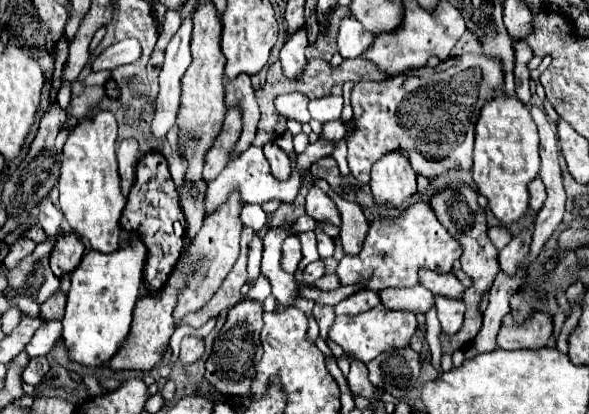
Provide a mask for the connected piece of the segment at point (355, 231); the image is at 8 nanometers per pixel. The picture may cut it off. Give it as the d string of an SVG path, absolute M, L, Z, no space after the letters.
M309 169L302 172L302 177L311 177L312 184L319 186L335 202L339 214L341 214L341 234L339 234L339 238L341 238L343 250L347 254L357 254L361 250L361 242L363 242L367 228L369 228L369 222L367 222L361 206L355 204L355 202L342 199L325 180L313 177Z

